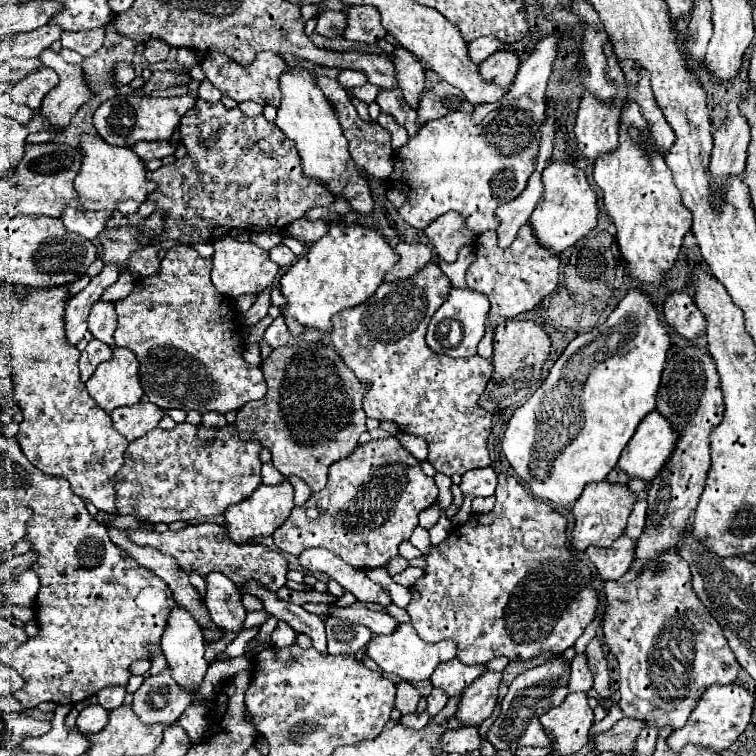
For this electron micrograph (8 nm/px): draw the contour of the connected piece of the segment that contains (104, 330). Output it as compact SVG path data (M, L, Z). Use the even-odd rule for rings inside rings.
M98 302L94 304L90 316L88 316L90 332L96 340L102 340L108 346L114 346L114 330L118 324L116 310L108 302Z

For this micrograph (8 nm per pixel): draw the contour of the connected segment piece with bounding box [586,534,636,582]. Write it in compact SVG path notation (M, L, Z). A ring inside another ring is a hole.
M622 534L610 548L590 546L586 554L598 568L600 578L606 582L606 580L618 580L622 574L628 572L630 564L634 562L634 550L636 550L636 540Z

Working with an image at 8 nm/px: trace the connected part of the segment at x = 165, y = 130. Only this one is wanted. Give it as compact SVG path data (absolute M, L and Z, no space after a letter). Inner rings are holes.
M116 94L114 98L100 104L94 112L94 128L98 136L112 146L128 146L132 148L136 142L152 142L152 140L170 140L180 118L196 104L196 96L180 96L180 98L156 98L156 96L138 96L138 94Z

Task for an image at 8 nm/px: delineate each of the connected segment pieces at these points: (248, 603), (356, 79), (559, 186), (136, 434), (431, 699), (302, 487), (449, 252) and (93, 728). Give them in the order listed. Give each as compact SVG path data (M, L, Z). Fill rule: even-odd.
M242 594L242 604L247 612L260 611L264 609L262 601L251 594Z
M342 70L342 72L338 74L338 84L340 84L342 88L346 88L346 90L350 90L350 88L354 88L354 86L362 86L362 84L366 84L366 82L368 82L368 78L364 76L364 72Z
M550 162L546 170L542 172L544 182L544 194L537 204L530 226L534 228L534 234L538 236L540 244L546 248L552 248L554 252L564 252L568 246L582 240L586 234L592 232L598 220L598 204L596 204L596 192L586 180L584 170L576 168L570 162Z
M138 402L134 406L116 408L110 412L110 416L114 430L120 432L128 442L134 442L158 426L164 410L150 402Z
M434 688L426 700L428 700L428 712L430 712L430 716L436 716L446 706L448 694L444 690L440 690L440 688Z
M288 478L288 482L294 486L294 490L296 490L296 496L294 496L294 502L296 502L296 506L302 506L302 504L306 504L306 500L312 496L312 490L310 490L310 486L308 484L304 484L304 480L300 480L300 478Z
M448 212L440 216L424 232L430 238L430 244L434 246L436 254L446 262L454 262L458 258L460 248L474 244L476 240L476 234L466 228L464 218L458 212Z
M90 704L86 706L78 720L76 720L76 726L86 732L86 734L94 734L94 732L100 732L104 726L108 724L108 710L102 708L100 704Z

